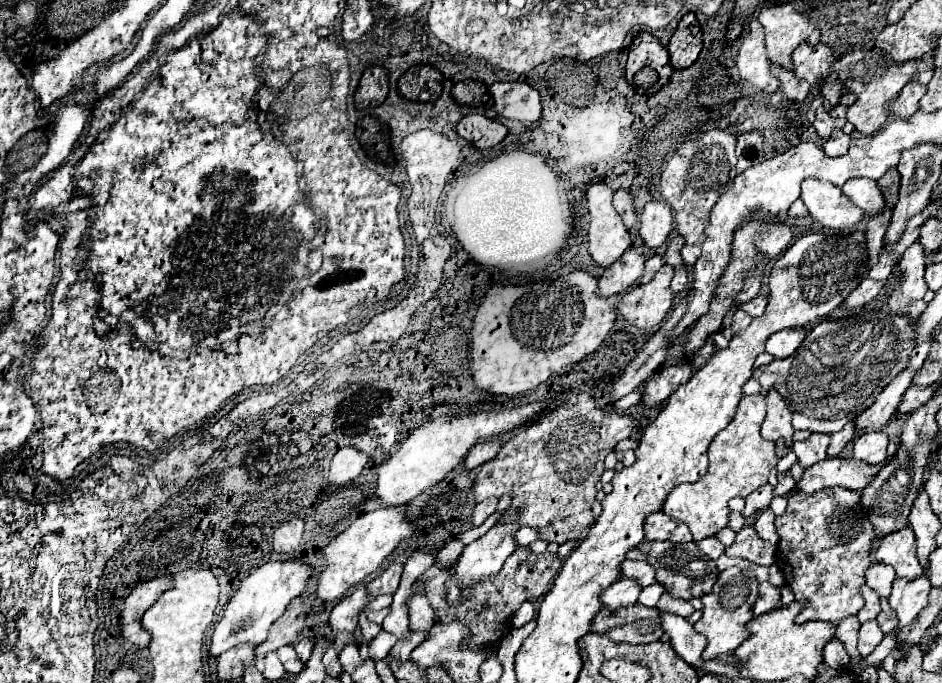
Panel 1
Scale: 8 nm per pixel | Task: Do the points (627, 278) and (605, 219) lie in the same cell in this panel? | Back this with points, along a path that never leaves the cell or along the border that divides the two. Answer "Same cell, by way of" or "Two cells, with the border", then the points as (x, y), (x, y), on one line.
Two cells, with the border (606, 269), (610, 268), (614, 263), (617, 263), (617, 260), (620, 260), (621, 256), (631, 247)

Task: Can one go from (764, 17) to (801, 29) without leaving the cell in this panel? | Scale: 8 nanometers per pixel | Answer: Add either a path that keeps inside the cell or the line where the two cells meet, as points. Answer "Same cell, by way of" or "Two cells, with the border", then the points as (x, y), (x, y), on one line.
Same cell, by way of (785, 23)

